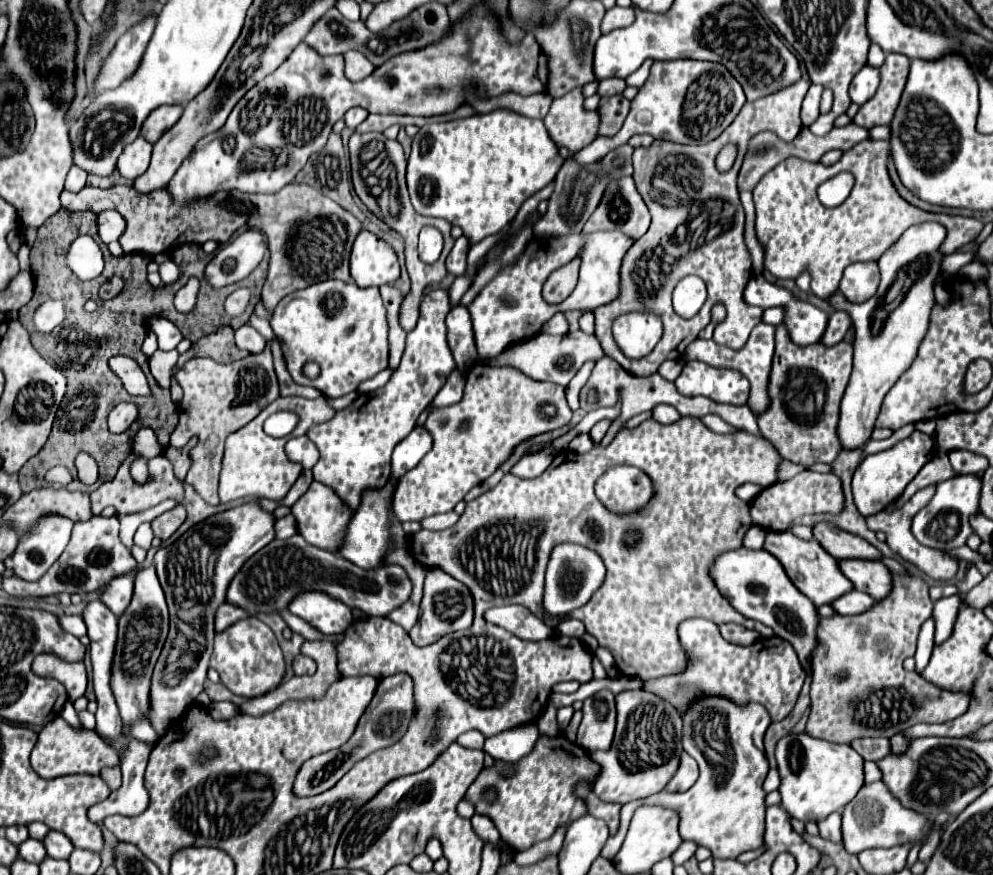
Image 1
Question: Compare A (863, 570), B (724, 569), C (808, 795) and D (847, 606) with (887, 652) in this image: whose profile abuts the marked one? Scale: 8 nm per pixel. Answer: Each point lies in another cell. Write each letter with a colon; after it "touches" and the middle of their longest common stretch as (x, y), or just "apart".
A: touches (890, 590)
B: touches (817, 641)
C: touches (826, 739)
D: touches (857, 613)

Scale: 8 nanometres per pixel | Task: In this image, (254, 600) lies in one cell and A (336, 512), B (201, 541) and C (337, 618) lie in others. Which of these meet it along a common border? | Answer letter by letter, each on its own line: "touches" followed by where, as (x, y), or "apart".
A: touches (315, 545)
B: touches (242, 566)
C: touches (321, 592)

